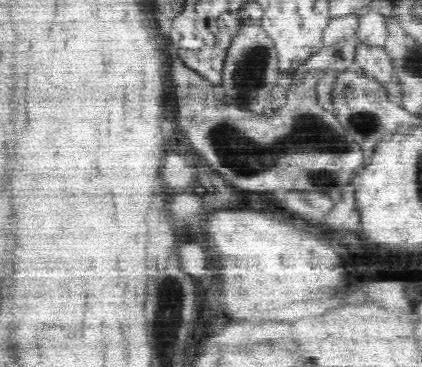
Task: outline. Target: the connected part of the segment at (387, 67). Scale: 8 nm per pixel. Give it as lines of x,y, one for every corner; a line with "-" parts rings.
358,37
355,62
358,76
377,81
392,95
392,63
390,63
384,47
368,44
365,40
359,40

